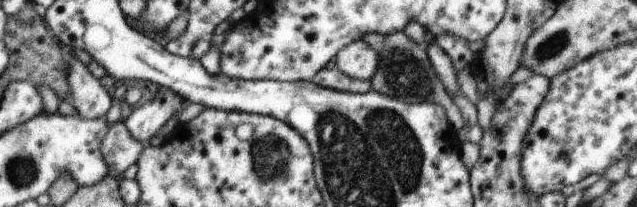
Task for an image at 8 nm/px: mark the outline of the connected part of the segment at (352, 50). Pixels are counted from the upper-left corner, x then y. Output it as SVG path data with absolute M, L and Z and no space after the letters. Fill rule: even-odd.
M365 41L344 46L335 58L336 68L360 81L371 81L378 67L378 53Z

